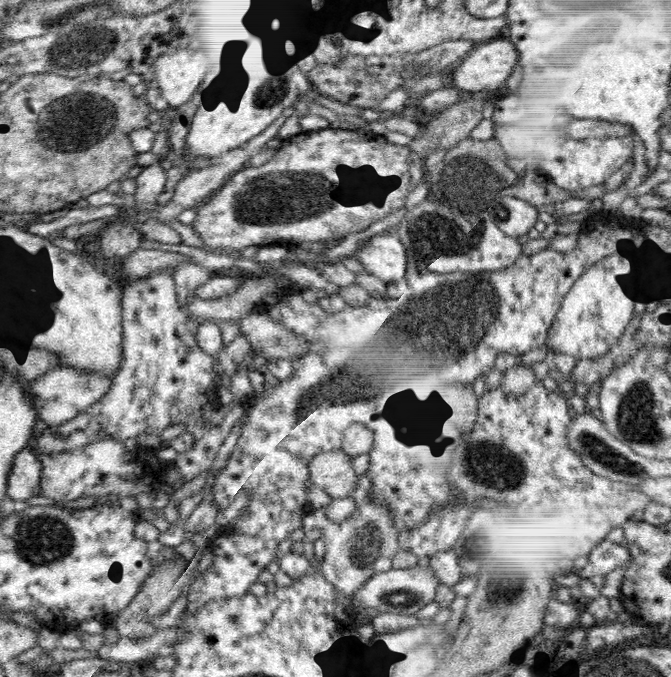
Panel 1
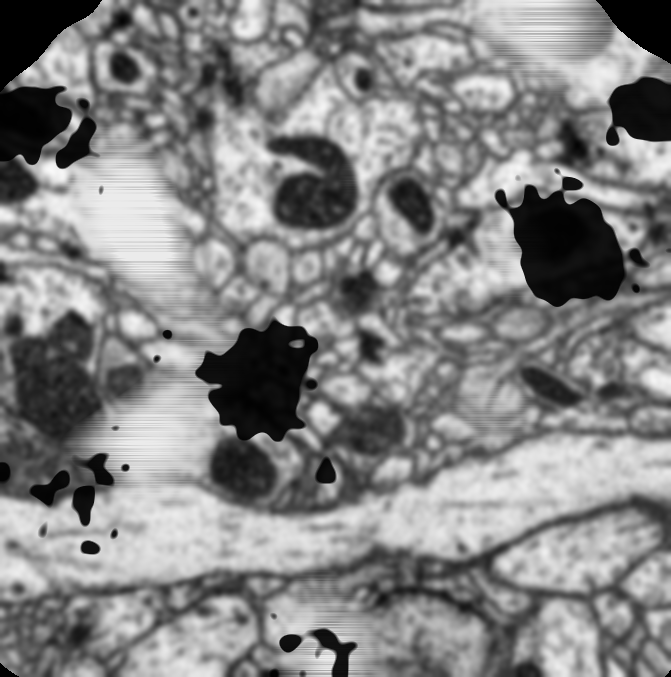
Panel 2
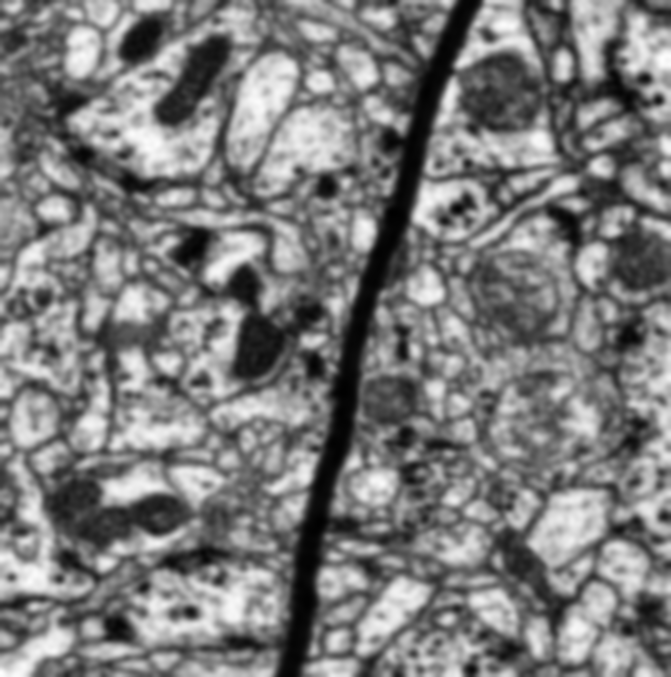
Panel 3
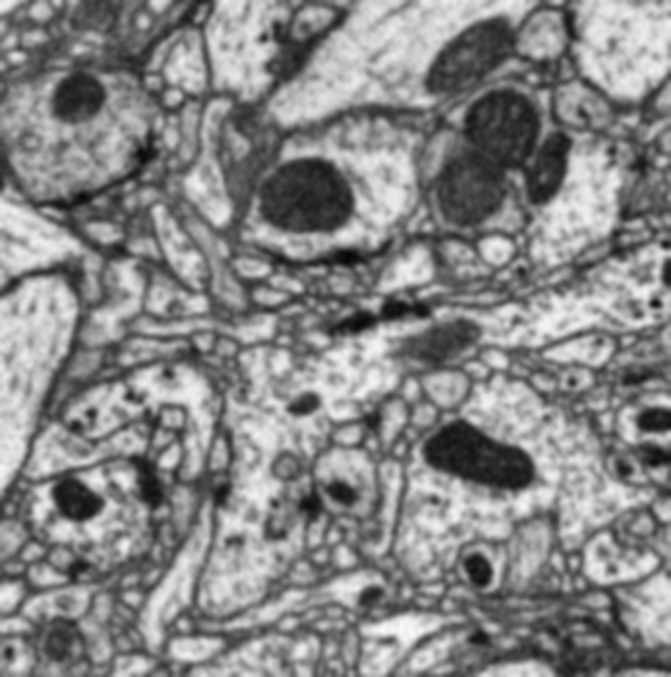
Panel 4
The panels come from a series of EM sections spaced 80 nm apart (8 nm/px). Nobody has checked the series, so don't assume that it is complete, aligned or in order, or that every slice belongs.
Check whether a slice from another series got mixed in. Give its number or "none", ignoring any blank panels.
3

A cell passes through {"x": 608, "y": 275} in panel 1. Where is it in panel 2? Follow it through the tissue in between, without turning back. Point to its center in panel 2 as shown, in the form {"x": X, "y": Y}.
{"x": 183, "y": 214}

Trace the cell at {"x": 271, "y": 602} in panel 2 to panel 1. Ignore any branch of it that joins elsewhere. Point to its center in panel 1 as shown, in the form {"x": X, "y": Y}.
{"x": 182, "y": 73}

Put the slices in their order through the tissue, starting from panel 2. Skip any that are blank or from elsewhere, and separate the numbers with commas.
2, 4, 1

